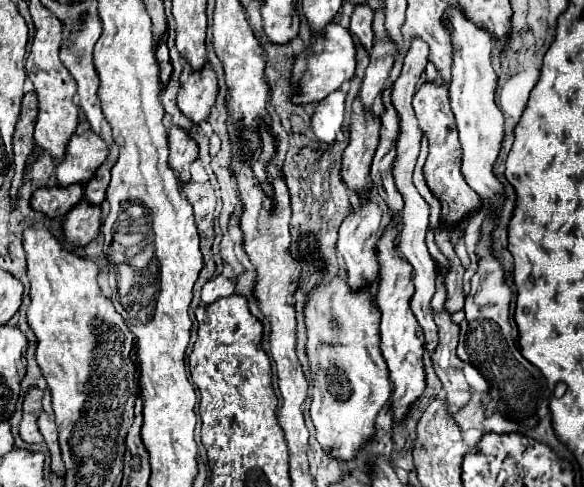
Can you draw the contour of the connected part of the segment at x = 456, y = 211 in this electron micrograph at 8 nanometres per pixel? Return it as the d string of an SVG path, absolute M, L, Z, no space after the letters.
M423 83L413 95L413 109L417 113L421 131L429 137L429 157L423 167L425 181L427 181L431 193L441 203L443 223L447 227L459 227L463 223L463 219L467 219L473 211L477 211L481 207L481 199L465 183L465 177L461 173L461 143L459 143L453 111L449 107L447 87L435 85L435 83Z

